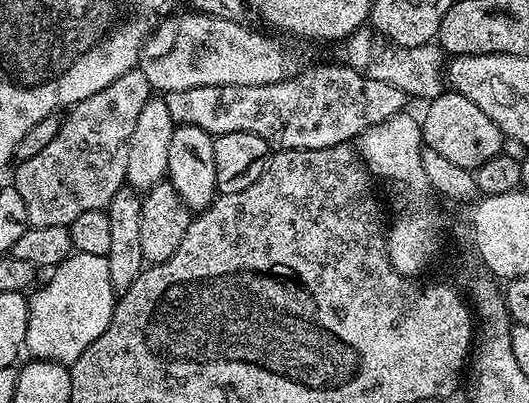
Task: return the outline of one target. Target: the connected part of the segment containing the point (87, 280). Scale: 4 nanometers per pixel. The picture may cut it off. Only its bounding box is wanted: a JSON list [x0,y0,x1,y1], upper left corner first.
[24,252,119,364]

